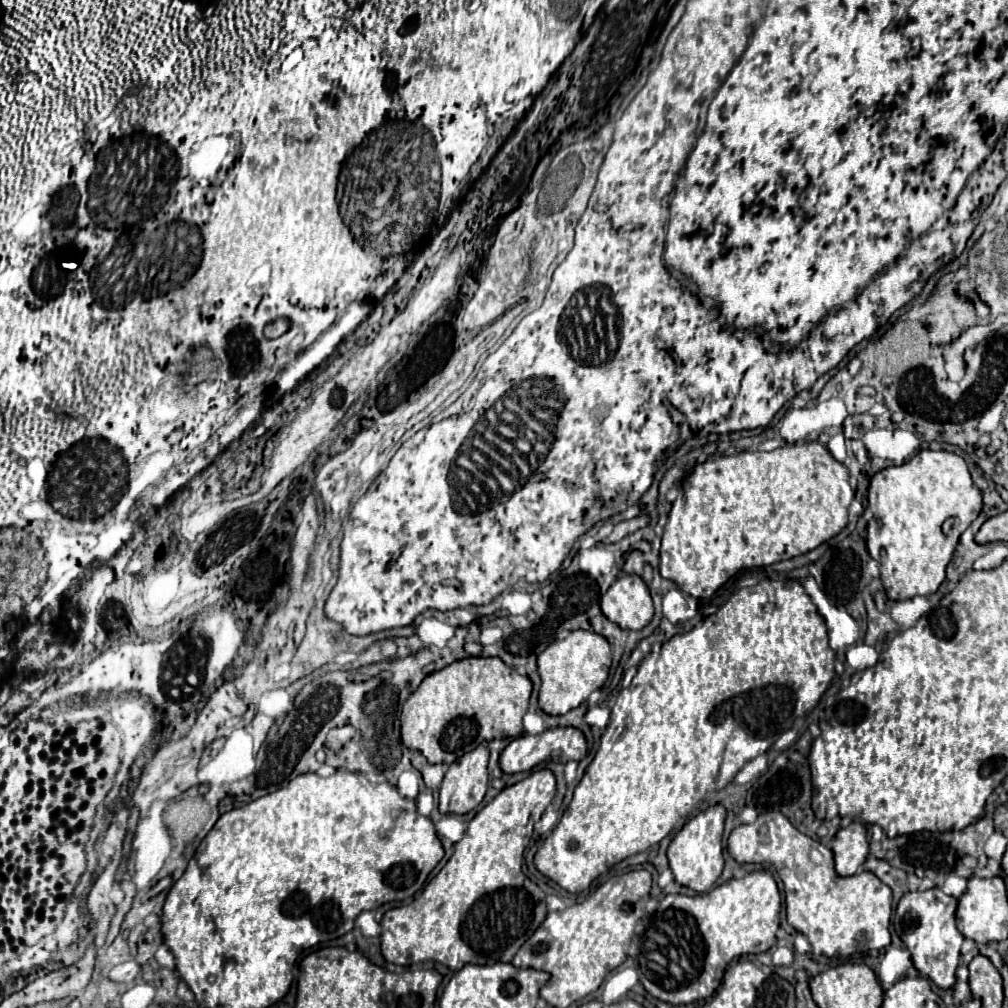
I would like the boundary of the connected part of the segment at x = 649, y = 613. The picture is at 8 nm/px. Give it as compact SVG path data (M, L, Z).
M638 574L618 578L600 600L604 616L622 630L642 630L654 616L648 586Z

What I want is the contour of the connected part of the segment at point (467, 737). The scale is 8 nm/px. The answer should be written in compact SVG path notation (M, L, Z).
M498 658L456 660L450 666L428 674L404 702L400 714L402 742L406 748L422 752L430 764L450 766L454 760L458 760L466 752L472 752L482 742L490 742L492 738L518 738L522 734L522 718L528 710L530 692L530 680L516 674L516 670L502 664L502 660Z

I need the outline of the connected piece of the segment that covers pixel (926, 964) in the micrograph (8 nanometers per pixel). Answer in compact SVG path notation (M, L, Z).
M924 890L924 892L906 892L898 902L898 912L894 918L894 926L906 948L910 950L912 962L916 970L930 978L938 988L952 988L956 982L956 968L960 962L960 946L964 936L958 932L954 922L956 900L940 890Z

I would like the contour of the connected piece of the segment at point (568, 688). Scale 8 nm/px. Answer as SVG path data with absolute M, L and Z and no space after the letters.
M574 630L564 640L552 642L540 656L538 656L538 674L542 678L538 704L542 712L550 716L566 714L578 708L588 696L604 684L608 678L612 664L610 644L604 636L590 632L590 630Z

